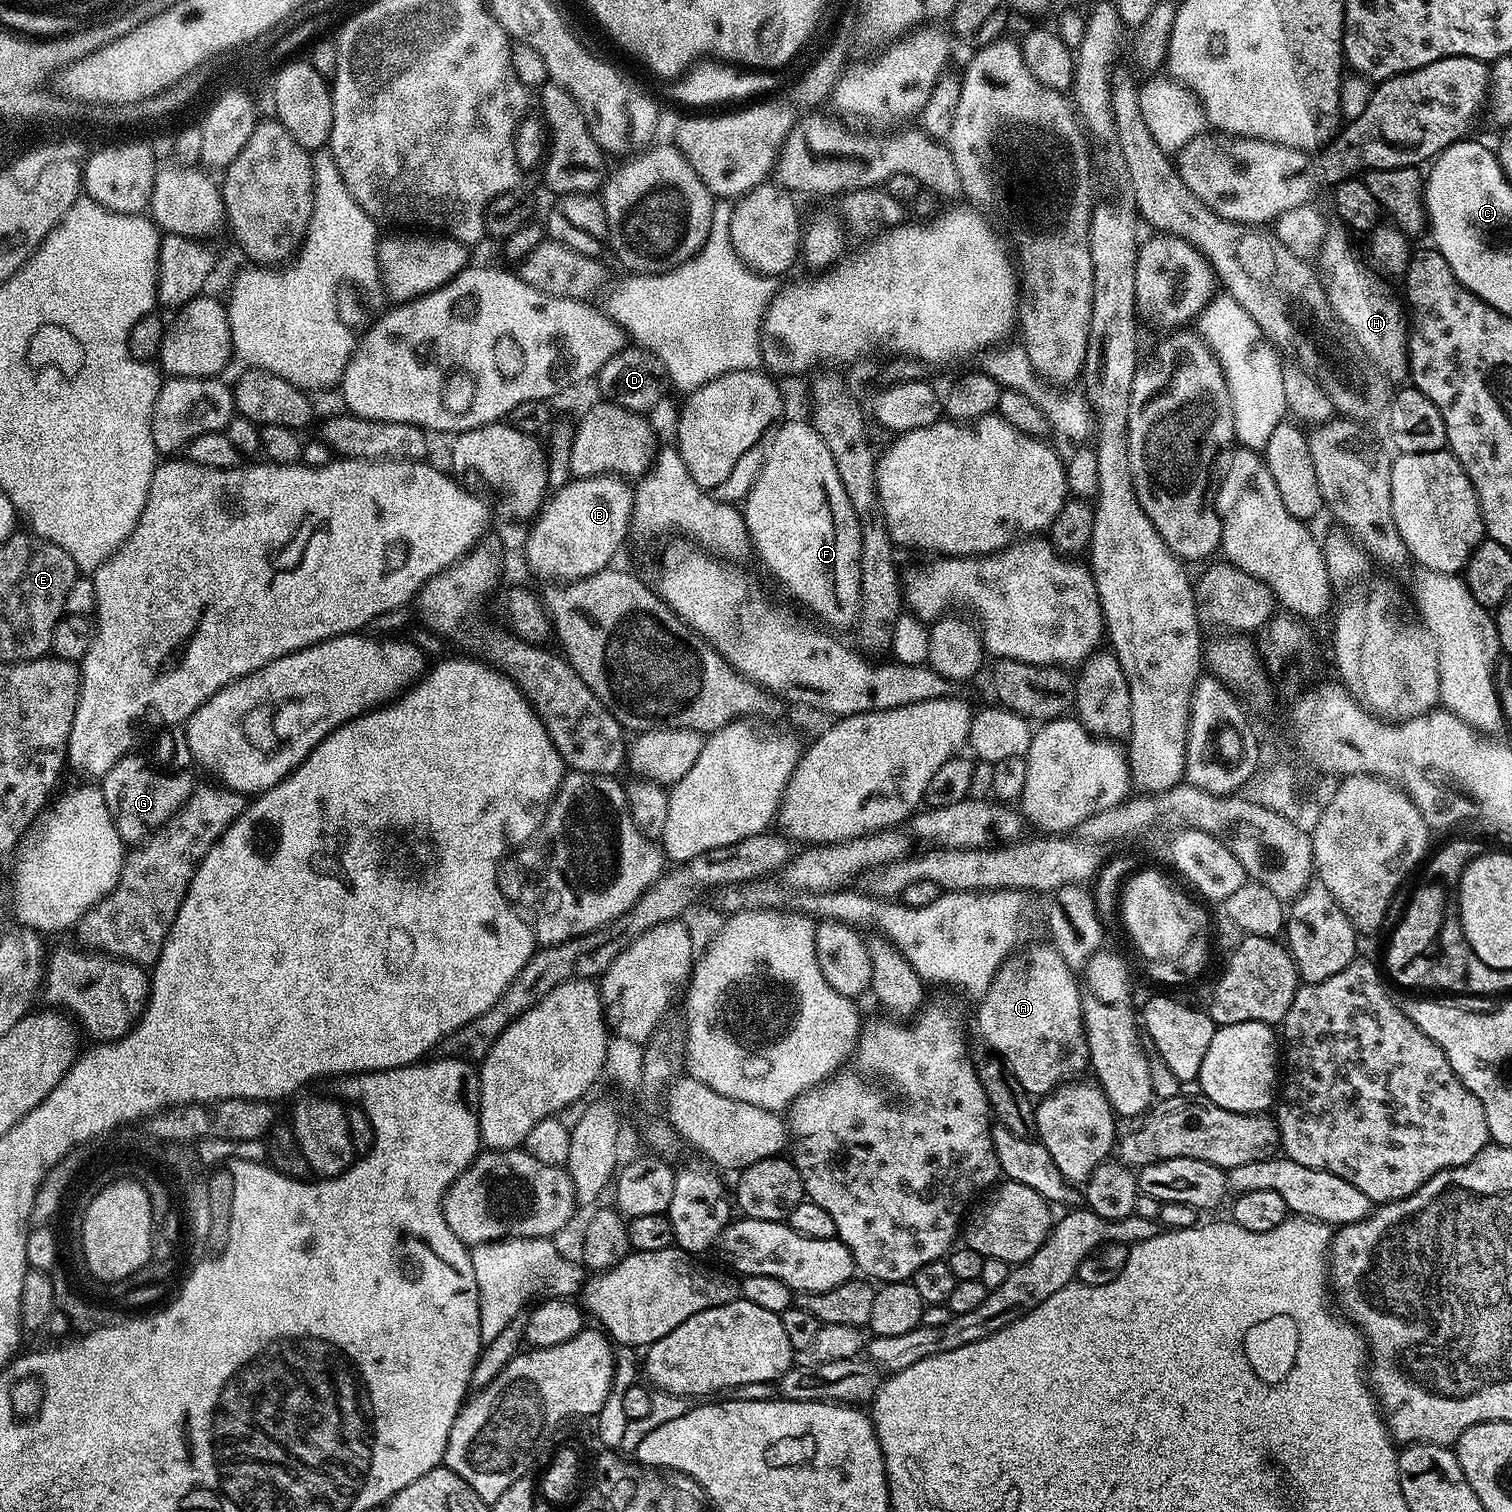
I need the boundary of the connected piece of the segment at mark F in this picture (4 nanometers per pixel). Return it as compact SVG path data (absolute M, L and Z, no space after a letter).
M789 419L781 424L779 430L774 434L762 470L742 501L742 511L748 527L748 536L752 539L755 555L757 557L760 555L761 562L772 571L773 578L798 603L805 604L821 620L821 622L819 621L821 625L829 624L829 626L824 625L829 629L848 628L851 624L853 627L860 615L860 523L854 514L854 506L850 506L850 498L846 498L846 486L842 486L842 478L838 478L838 466L834 466L834 458L830 458L830 450L826 450L826 442L822 442L822 438L818 438L818 434L813 430L811 423L804 421L803 424L800 420L791 420Z

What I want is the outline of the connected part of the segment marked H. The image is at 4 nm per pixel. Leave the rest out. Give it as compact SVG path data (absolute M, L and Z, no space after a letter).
M1342 226L1337 227L1329 227L1328 234L1316 257L1320 283L1327 294L1331 310L1340 324L1348 329L1349 335L1355 343L1371 358L1372 364L1388 381L1396 382L1396 380L1405 379L1408 376L1408 330L1410 327L1405 309L1402 307L1401 301L1400 304L1396 301L1391 290L1382 284L1380 280L1382 278L1368 264L1367 267L1356 254L1350 244L1349 231Z

